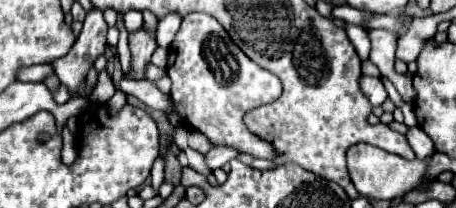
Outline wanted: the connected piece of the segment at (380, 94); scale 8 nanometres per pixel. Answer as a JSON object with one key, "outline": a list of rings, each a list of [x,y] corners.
{"outline":[[[363,75],[363,77],[361,77],[361,89],[363,89],[363,93],[367,95],[367,99],[371,101],[373,107],[383,105],[383,101],[387,99],[387,91],[385,91],[381,79],[377,79],[377,77],[367,77],[367,75]]]}

